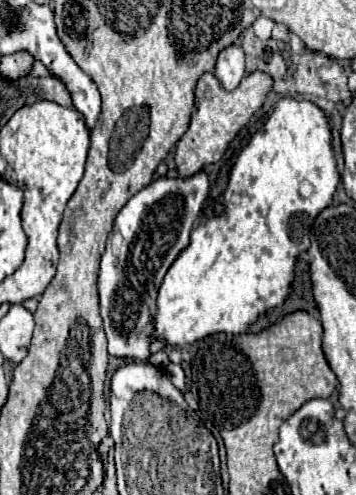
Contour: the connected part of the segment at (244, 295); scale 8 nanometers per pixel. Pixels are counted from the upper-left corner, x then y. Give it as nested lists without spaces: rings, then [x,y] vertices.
[[[283,97],[265,127],[257,131],[239,153],[223,193],[225,211],[191,231],[191,245],[169,267],[157,297],[155,339],[167,339],[171,347],[189,345],[213,333],[247,333],[271,309],[281,307],[293,285],[299,253],[309,251],[309,231],[317,215],[331,205],[339,183],[337,159],[331,147],[327,115],[311,101]]]

